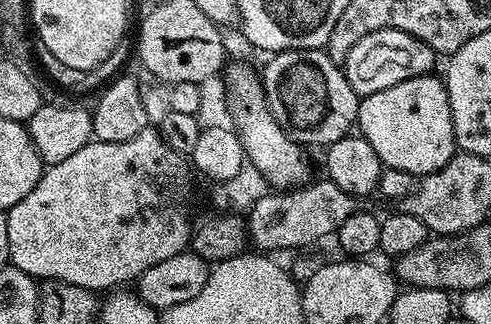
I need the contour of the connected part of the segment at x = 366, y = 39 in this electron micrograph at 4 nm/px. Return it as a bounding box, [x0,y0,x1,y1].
[342,28,438,98]

